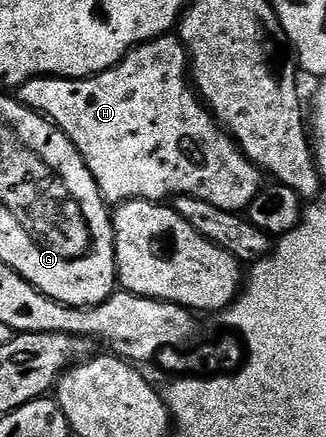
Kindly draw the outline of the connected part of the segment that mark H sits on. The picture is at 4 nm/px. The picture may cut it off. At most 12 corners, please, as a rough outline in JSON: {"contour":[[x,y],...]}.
{"contour":[[178,35],[16,90],[111,206],[249,210],[264,174]]}

